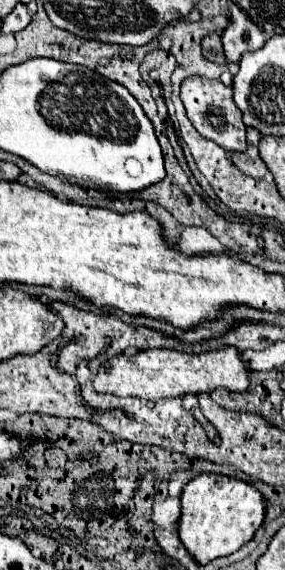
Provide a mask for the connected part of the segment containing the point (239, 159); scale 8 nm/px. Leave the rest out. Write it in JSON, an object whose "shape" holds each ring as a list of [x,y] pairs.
{"shape":[[[246,129],[246,141],[248,141],[248,149],[246,153],[232,153],[232,163],[248,177],[254,179],[262,179],[268,171],[266,163],[258,157],[258,141],[260,141],[260,131],[256,129]]]}

